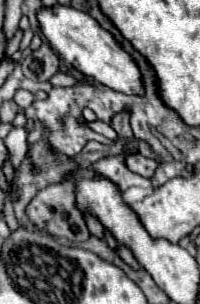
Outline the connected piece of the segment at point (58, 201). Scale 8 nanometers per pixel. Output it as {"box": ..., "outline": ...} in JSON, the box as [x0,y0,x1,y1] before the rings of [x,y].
{"box":[26,180,90,244],"outline":[[[64,180],[58,186],[38,190],[26,208],[28,220],[58,240],[82,244],[90,238],[84,216],[74,206],[74,184]]]}

